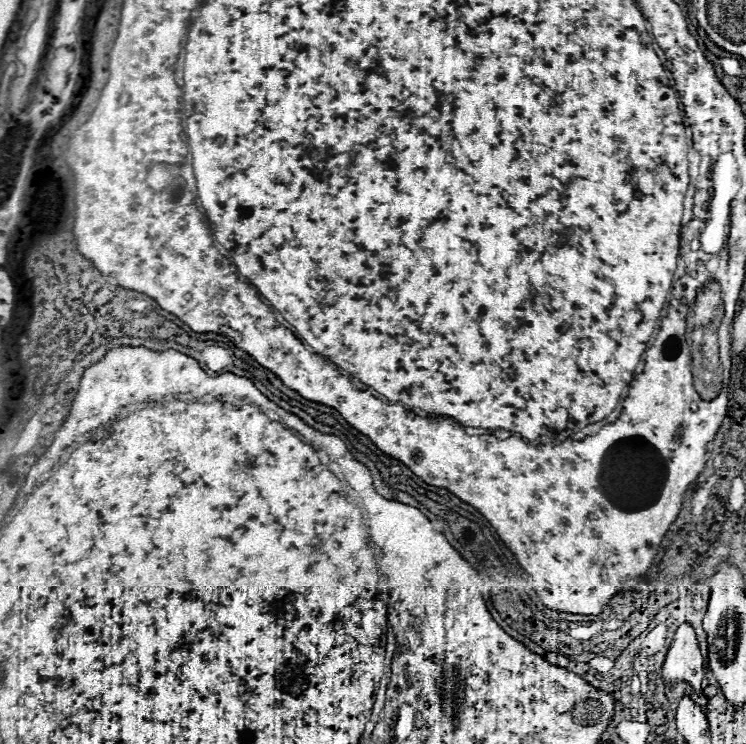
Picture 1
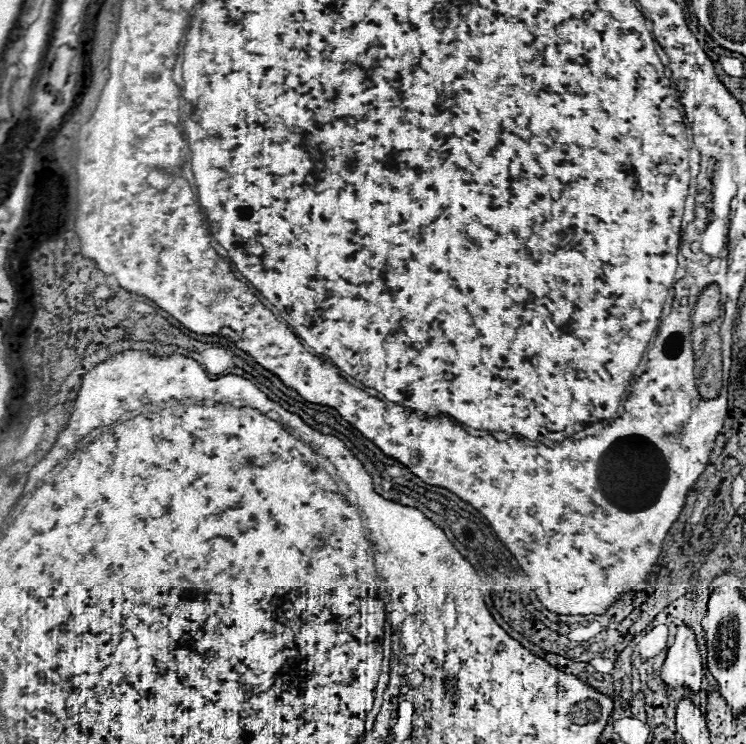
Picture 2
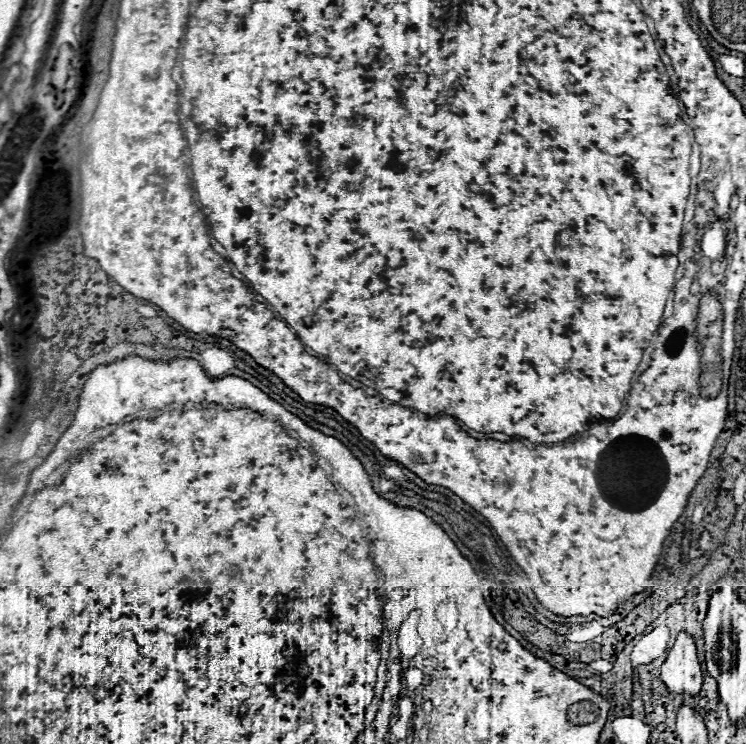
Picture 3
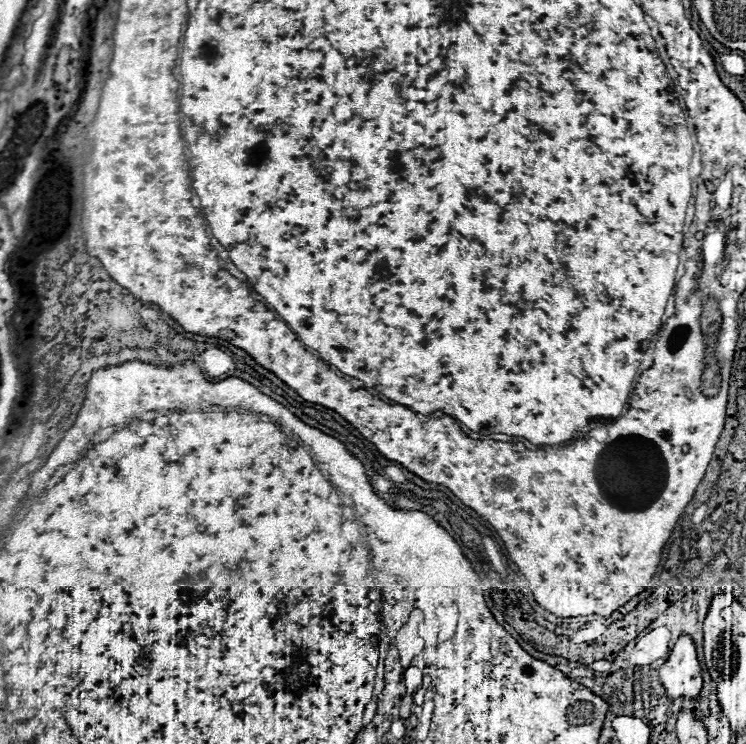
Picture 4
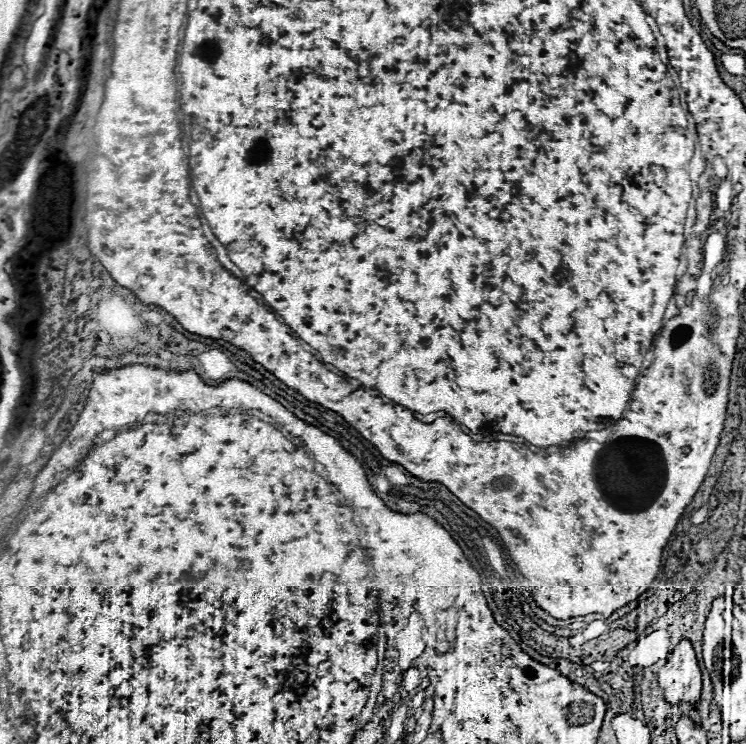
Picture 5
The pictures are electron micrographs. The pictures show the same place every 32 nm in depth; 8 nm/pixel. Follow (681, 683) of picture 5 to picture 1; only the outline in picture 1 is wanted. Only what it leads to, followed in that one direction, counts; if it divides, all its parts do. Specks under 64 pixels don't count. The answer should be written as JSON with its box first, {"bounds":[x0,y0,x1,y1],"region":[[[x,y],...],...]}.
{"bounds":[662,624,704,690],"region":[[[690,624],[678,626],[674,634],[674,642],[668,648],[662,678],[668,684],[686,682],[694,690],[700,690],[700,682],[704,678],[704,660],[698,648],[698,640],[694,628]]]}

